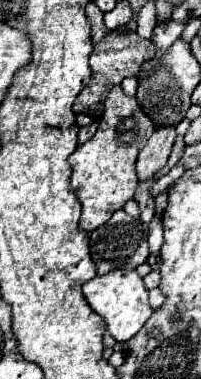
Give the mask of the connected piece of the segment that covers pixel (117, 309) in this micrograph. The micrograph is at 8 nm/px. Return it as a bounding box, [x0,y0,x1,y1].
[82,271,152,341]

